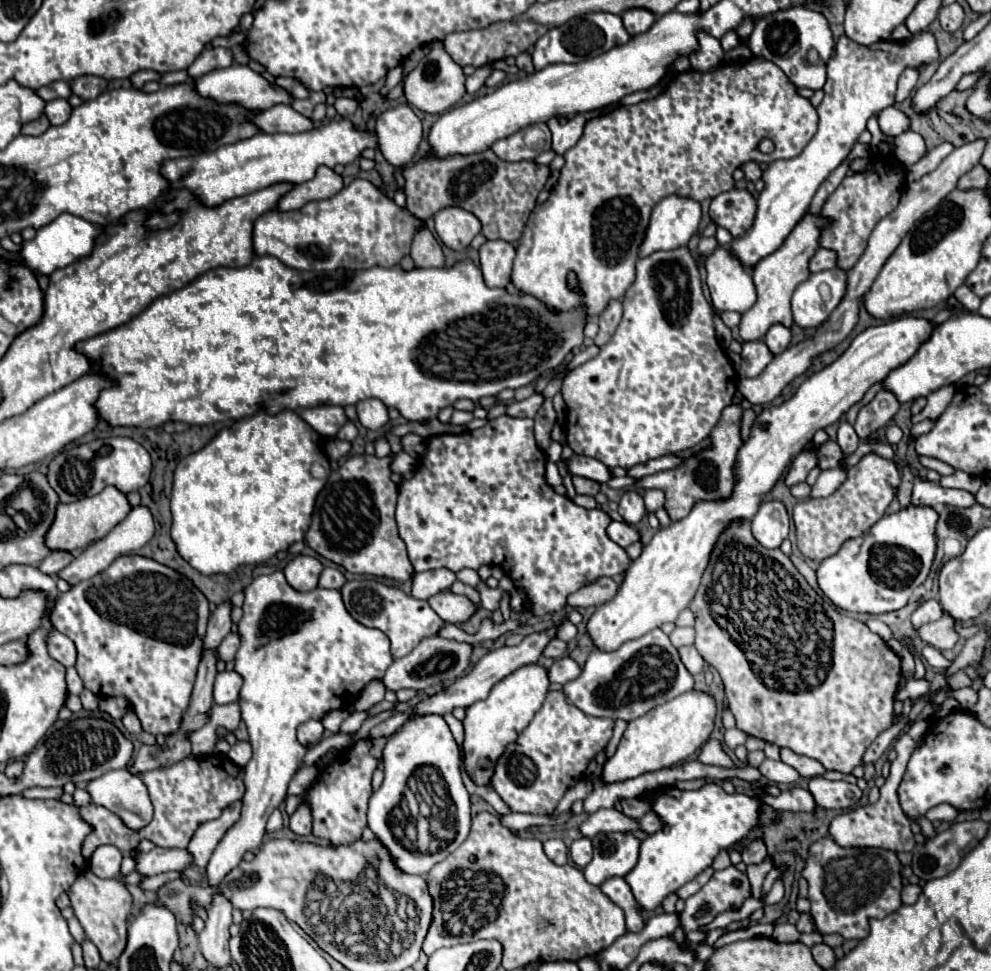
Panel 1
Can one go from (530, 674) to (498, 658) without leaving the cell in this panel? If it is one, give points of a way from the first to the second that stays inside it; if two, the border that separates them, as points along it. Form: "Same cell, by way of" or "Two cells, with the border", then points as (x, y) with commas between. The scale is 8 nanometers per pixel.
Two cells, with the border (466, 710), (473, 703), (486, 699), (491, 689), (501, 679), (505, 679), (507, 675), (517, 671), (519, 667), (539, 663)

